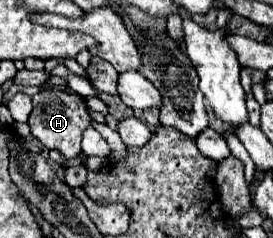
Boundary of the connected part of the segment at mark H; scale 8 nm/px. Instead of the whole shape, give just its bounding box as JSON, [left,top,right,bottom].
[29,88,93,160]

